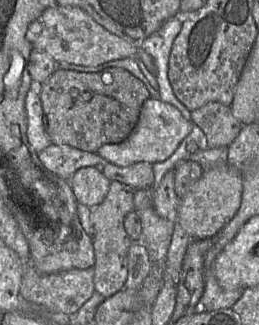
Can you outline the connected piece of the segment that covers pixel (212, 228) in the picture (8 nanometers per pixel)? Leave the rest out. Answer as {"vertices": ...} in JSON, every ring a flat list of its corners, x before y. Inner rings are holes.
{"vertices":[[220,164,203,171,186,195,179,200,177,222,191,240,203,240,216,236,237,213,243,192,243,175,229,164]]}

